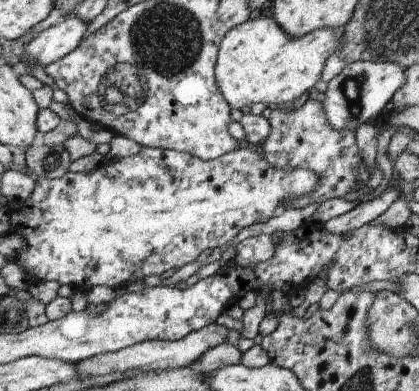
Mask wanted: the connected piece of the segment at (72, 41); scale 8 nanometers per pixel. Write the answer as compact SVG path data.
M68 16L64 21L55 26L50 26L45 29L43 32L32 39L30 43L27 44L26 49L24 50L23 55L20 57L20 62L22 63L22 57L30 57L30 59L36 59L40 63L43 69L53 61L60 59L62 56L65 56L67 53L70 53L75 47L78 47L78 44L82 41L85 32L87 31L88 22L81 20L78 16Z

